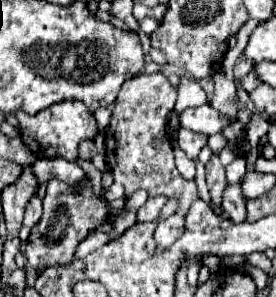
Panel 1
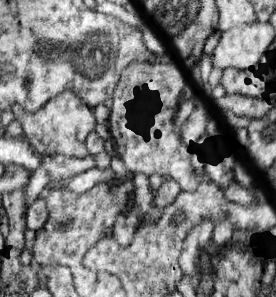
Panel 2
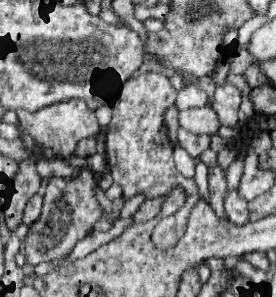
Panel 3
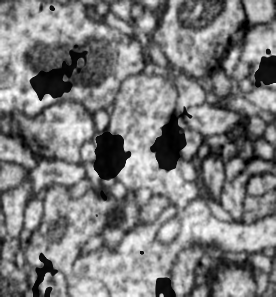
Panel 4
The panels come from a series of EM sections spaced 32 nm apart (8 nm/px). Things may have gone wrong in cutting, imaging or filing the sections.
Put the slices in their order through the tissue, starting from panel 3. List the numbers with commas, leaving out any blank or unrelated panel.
3, 1, 4, 2

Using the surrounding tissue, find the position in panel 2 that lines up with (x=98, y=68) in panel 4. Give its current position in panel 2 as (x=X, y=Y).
(x=99, y=59)

